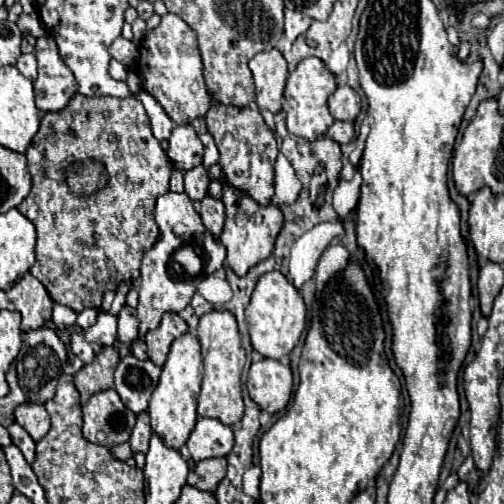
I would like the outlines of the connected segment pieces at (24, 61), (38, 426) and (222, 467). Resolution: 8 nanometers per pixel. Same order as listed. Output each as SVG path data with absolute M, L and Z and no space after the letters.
M34 53L20 55L20 59L16 61L16 67L26 79L30 79L30 81L36 79L36 57L34 57Z
M24 403L16 407L16 423L22 425L34 441L40 441L50 429L50 417L42 403Z
M212 457L212 459L198 461L194 473L198 477L194 487L202 489L202 491L214 491L226 475L226 459L224 457Z

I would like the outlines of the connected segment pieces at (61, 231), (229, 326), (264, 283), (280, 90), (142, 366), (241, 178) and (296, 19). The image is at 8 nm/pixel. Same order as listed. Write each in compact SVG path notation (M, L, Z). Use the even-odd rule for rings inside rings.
M74 95L70 103L56 113L46 113L40 121L40 129L26 149L28 169L32 175L32 189L28 197L18 205L38 231L36 263L30 273L48 289L54 303L72 307L80 313L86 307L100 307L102 295L114 291L120 281L136 281L140 277L140 261L158 239L158 225L154 223L154 205L158 195L170 189L172 161L160 147L160 141L152 135L150 121L142 103L134 97L84 97ZM66 159L94 159L106 167L108 185L92 197L76 197L68 191L66 183Z
M214 309L200 317L196 335L202 343L202 359L204 359L204 377L202 377L200 397L198 397L198 415L220 419L226 425L234 425L244 415L240 377L246 361L236 317L232 317L232 313L224 309Z
M270 271L258 279L252 291L252 299L246 309L246 321L254 349L264 357L282 359L284 355L290 355L302 337L306 327L306 307L298 289L280 271Z
M278 49L256 53L250 59L250 71L256 83L256 103L270 113L282 111L282 97L286 87L286 61Z
M132 353L120 359L114 373L114 383L120 399L136 415L148 409L148 401L158 385L158 379L160 367L156 367L150 359L136 359Z
M212 105L208 115L208 131L214 135L218 151L220 151L220 165L224 175L228 177L228 185L242 189L250 193L252 199L256 199L260 205L268 205L274 197L274 161L278 155L278 145L274 131L264 123L262 115L258 111L252 111L250 107L232 107L232 105Z
M284 9L284 33L286 33L288 41L294 41L298 35L306 33L310 23L312 23L312 19L308 15L304 15L300 11Z

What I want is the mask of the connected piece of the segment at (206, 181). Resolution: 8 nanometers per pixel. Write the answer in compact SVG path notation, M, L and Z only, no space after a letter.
M204 165L184 171L184 191L192 201L200 201L208 193L208 185L210 185L210 177Z

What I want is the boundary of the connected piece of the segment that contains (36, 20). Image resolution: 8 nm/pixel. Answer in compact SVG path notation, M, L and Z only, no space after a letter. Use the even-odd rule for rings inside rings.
M36 11L34 13L22 13L20 19L18 19L18 27L22 29L22 33L30 33L36 39L46 33L44 23L42 23L42 19L40 19L40 15Z

